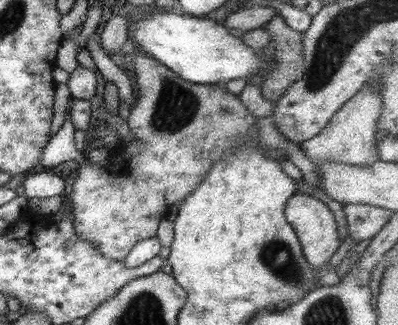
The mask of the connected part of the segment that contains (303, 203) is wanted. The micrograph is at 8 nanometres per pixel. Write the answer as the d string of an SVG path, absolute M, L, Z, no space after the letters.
M296 192L291 194L291 197L286 201L283 213L286 220L294 227L303 246L306 260L313 268L319 268L320 264L330 261L331 256L341 245L337 233L337 222L330 207L313 196Z

